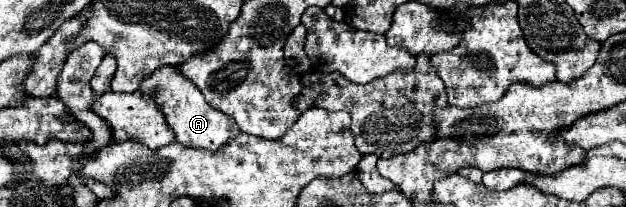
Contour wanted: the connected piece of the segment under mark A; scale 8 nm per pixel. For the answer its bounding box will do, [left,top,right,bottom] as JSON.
[140,66,240,152]

